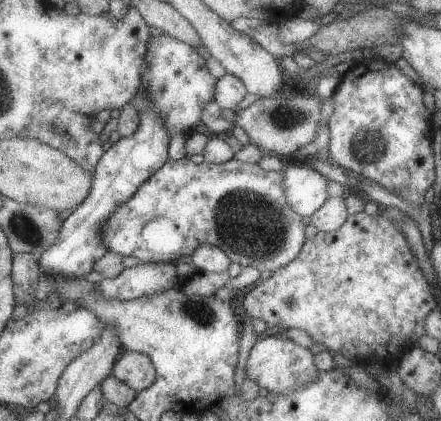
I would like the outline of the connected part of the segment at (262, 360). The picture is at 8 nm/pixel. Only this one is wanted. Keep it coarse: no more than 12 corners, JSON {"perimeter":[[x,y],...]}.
{"perimeter":[[281,331],[261,335],[246,377],[274,394],[311,383],[311,350]]}

